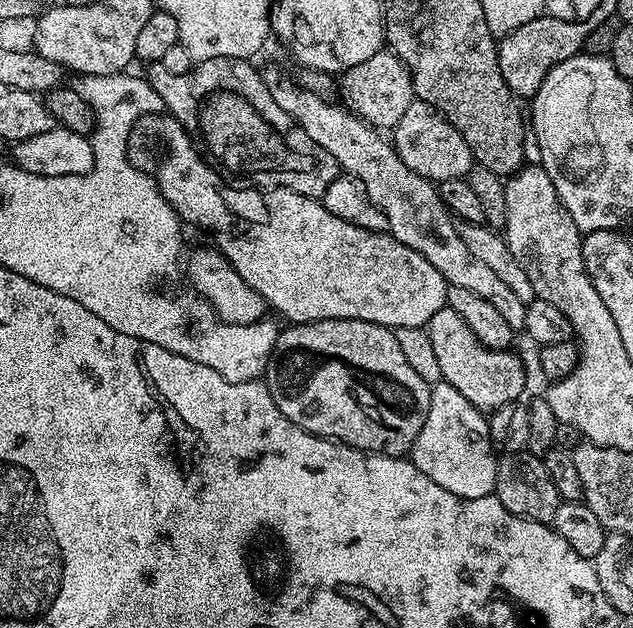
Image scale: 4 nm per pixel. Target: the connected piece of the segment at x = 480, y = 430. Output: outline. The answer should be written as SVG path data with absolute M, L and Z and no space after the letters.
M444 380L432 386L430 411L422 431L418 431L418 439L414 439L410 460L422 475L462 499L482 499L495 494L498 453L490 439L488 417L475 409L462 391Z

